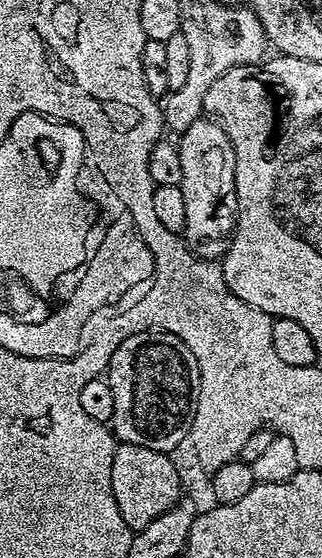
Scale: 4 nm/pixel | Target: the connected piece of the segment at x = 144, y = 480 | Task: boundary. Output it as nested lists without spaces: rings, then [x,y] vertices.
[[[121,442],[111,464],[111,488],[115,492],[115,504],[119,504],[119,516],[136,532],[147,528],[151,520],[163,516],[181,501],[181,474],[164,450],[143,448],[139,444]]]

